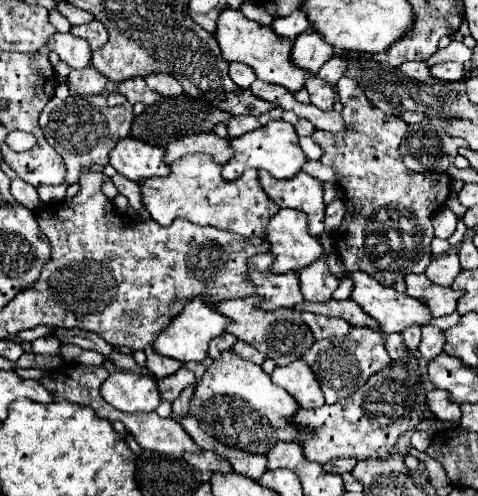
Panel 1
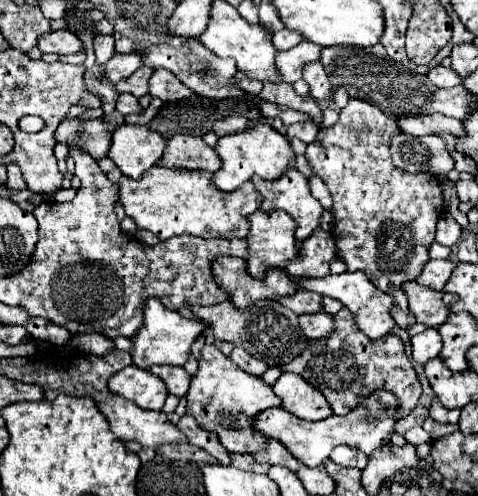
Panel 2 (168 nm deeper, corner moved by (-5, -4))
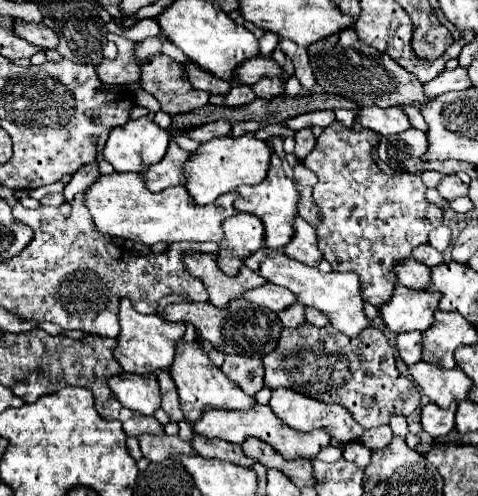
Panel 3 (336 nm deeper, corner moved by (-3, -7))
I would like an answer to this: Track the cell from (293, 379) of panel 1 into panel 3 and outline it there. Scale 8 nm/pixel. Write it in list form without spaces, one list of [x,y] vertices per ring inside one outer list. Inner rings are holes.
[[[279,388],[273,390],[273,396],[269,400],[269,408],[275,412],[275,416],[279,420],[283,420],[283,424],[301,430],[301,432],[311,432],[317,428],[323,428],[329,432],[331,436],[331,446],[341,446],[345,448],[351,440],[357,440],[365,430],[355,422],[355,418],[351,416],[351,412],[347,412],[347,408],[343,408],[341,404],[323,404],[319,400],[311,400],[309,396],[297,394],[293,390],[287,388]]]

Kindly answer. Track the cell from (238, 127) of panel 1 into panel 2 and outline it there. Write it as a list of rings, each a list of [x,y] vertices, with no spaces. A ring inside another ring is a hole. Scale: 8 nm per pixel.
[[[231,115],[231,117],[225,117],[225,119],[217,121],[215,127],[213,127],[213,131],[215,131],[219,137],[229,135],[229,133],[241,133],[241,131],[249,129],[247,123],[249,123],[249,119],[245,119],[245,117],[241,117],[241,115]]]

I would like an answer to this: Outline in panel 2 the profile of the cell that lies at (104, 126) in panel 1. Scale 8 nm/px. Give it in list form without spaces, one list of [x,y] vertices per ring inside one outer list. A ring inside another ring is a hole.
[[[67,115],[55,129],[55,141],[85,149],[95,161],[101,161],[111,147],[111,125],[105,117],[81,121],[79,117]]]

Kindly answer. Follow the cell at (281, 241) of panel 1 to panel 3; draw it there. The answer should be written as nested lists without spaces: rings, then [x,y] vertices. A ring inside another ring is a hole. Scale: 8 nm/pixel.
[[[235,214],[223,220],[223,242],[217,252],[217,264],[227,276],[235,276],[243,260],[263,248],[263,224],[251,214]]]

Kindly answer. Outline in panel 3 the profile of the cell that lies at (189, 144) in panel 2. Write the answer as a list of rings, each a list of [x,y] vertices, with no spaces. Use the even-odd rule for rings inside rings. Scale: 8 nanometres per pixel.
[[[169,142],[169,148],[167,148],[167,154],[163,156],[163,160],[157,164],[151,164],[151,168],[147,168],[147,172],[143,172],[145,188],[149,188],[151,192],[159,192],[169,186],[183,184],[185,178],[183,178],[181,168],[189,156],[191,154],[181,150],[175,142]]]

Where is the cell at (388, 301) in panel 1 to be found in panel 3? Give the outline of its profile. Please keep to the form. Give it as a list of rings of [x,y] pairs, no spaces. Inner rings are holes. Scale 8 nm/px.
[[[261,248],[259,252],[251,254],[245,260],[245,266],[249,266],[255,274],[263,276],[267,282],[273,282],[277,286],[291,290],[299,304],[317,308],[319,312],[327,316],[331,326],[335,326],[339,332],[347,336],[357,336],[363,328],[369,326],[369,320],[363,312],[359,276],[355,276],[355,272],[327,272],[325,274],[325,272],[319,272],[319,268],[291,260],[289,256],[285,256],[283,250],[275,250],[275,248]]]

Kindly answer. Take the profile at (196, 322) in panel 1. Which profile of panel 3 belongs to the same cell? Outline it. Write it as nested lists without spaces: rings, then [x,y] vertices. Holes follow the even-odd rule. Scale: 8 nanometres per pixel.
[[[119,300],[119,326],[121,326],[121,332],[117,336],[115,358],[121,364],[121,368],[131,374],[147,374],[147,372],[169,368],[173,362],[173,356],[175,356],[175,344],[185,334],[185,324],[167,322],[167,320],[159,318],[157,314],[153,314],[153,316],[139,314],[131,306],[129,300]]]

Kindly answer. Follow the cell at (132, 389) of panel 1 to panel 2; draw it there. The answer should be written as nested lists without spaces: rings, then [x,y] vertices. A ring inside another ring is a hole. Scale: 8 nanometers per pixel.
[[[129,365],[115,373],[109,379],[109,389],[111,393],[133,401],[141,409],[151,409],[151,411],[161,411],[167,389],[159,377],[155,377],[147,369],[139,369],[135,365]]]

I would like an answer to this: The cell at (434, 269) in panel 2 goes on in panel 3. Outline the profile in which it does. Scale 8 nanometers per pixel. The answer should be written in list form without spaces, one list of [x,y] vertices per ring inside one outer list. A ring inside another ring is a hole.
[[[405,260],[403,264],[395,264],[395,276],[411,290],[425,290],[431,282],[431,268],[415,260]]]

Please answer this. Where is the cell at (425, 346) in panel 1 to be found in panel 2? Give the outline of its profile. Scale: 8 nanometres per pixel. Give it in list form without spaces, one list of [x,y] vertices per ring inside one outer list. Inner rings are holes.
[[[427,329],[427,331],[411,337],[411,347],[413,347],[413,359],[417,363],[425,365],[429,359],[439,357],[441,335],[437,329]]]

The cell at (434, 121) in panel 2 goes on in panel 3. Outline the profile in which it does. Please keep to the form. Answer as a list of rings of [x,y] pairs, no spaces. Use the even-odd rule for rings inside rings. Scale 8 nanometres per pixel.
[[[363,106],[357,116],[355,122],[361,124],[363,128],[371,128],[373,132],[381,134],[381,136],[391,136],[391,134],[399,134],[403,130],[407,130],[409,118],[395,106],[391,108],[379,108],[379,106]]]

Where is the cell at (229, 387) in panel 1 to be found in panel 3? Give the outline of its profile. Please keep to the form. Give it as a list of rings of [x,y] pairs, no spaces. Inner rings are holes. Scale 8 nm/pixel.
[[[179,340],[179,346],[175,346],[175,358],[169,368],[169,374],[177,386],[179,404],[187,422],[199,420],[199,416],[211,408],[247,410],[247,408],[253,408],[255,404],[253,396],[247,396],[243,390],[239,390],[239,386],[235,386],[217,366],[211,364],[207,352],[201,348],[199,342]]]

